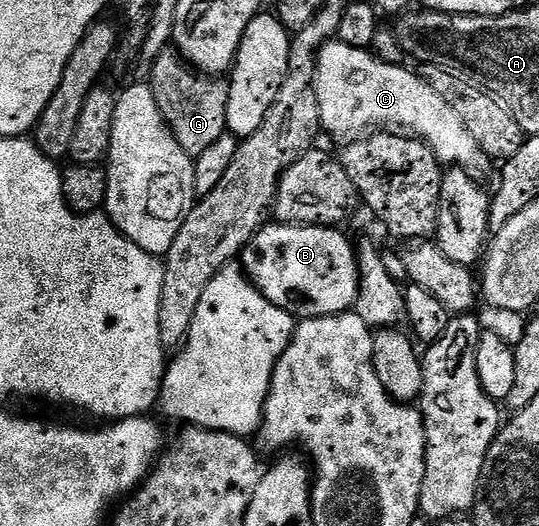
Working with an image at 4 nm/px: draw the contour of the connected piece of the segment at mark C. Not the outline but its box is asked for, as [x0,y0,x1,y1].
[314,41,483,169]

